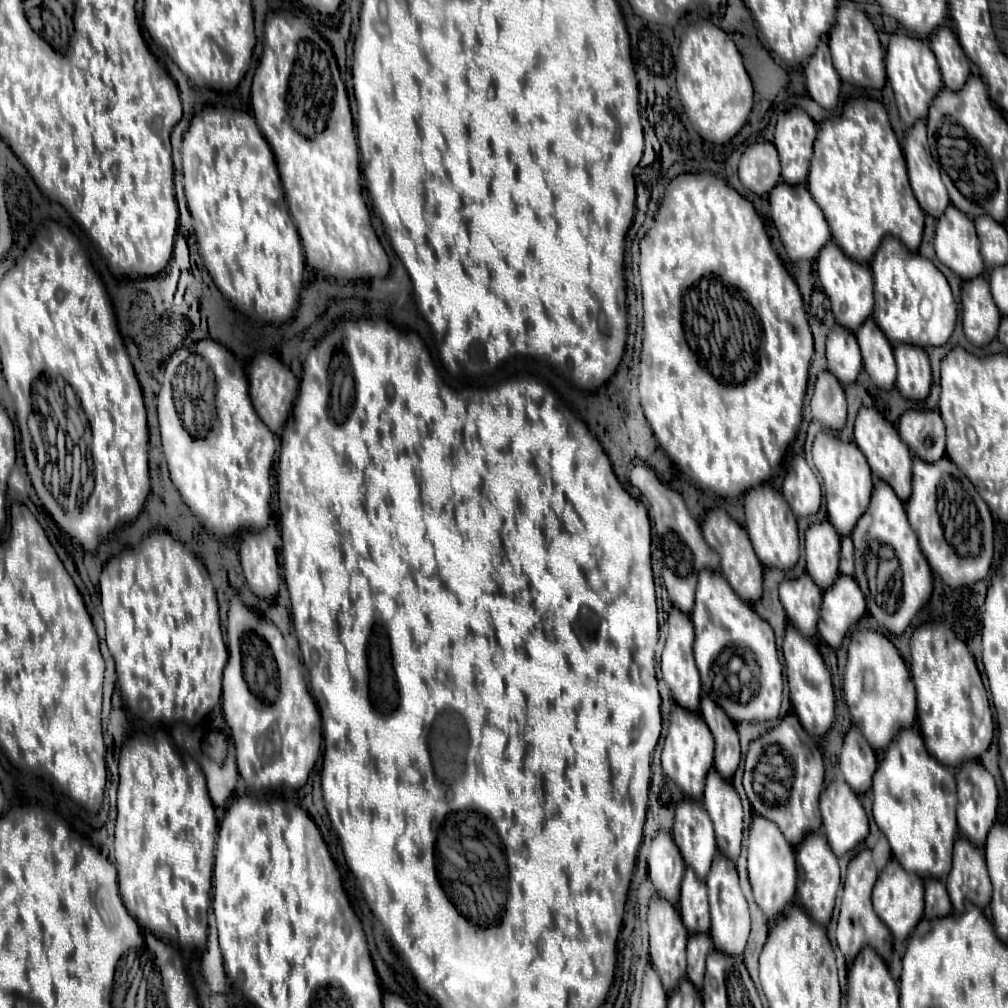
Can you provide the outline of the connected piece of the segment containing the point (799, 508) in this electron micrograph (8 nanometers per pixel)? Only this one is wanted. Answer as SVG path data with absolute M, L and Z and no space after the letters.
M797 454L785 474L783 488L785 500L789 502L795 516L815 514L821 504L821 484L817 474L805 460L805 454Z

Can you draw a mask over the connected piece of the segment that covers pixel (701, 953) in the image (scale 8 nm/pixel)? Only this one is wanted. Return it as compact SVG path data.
M691 934L687 942L687 978L695 984L697 990L703 986L705 960L711 950L709 934Z

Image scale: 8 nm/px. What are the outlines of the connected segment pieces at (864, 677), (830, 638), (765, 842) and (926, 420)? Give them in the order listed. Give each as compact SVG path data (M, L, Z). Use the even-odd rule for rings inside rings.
M871 628L853 632L851 642L849 642L849 652L847 652L843 688L845 688L845 702L849 706L853 724L863 732L867 742L877 752L885 750L887 744L895 738L895 734L901 728L915 724L915 684L911 682L911 674L909 674L909 668L907 668L905 660L901 658L897 648L893 646L893 642L885 634L881 634L877 630L871 630Z
M839 574L835 586L823 592L819 612L819 634L831 646L839 648L845 632L863 616L865 598L853 576Z
M753 816L747 838L747 870L753 886L753 896L763 914L771 920L787 908L795 896L795 854L793 846L783 838L783 832L769 818Z
M907 410L897 426L909 450L923 460L935 462L945 454L945 422L939 410Z

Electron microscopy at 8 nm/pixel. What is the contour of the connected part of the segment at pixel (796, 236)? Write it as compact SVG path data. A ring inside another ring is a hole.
M779 182L779 186L775 186L775 190L771 190L769 194L769 202L771 202L771 220L777 226L781 242L785 244L791 260L795 262L807 258L811 260L831 240L827 218L823 218L823 212L819 210L819 206L815 206L815 198L811 198L811 192L807 190L805 184L787 186L787 182Z

